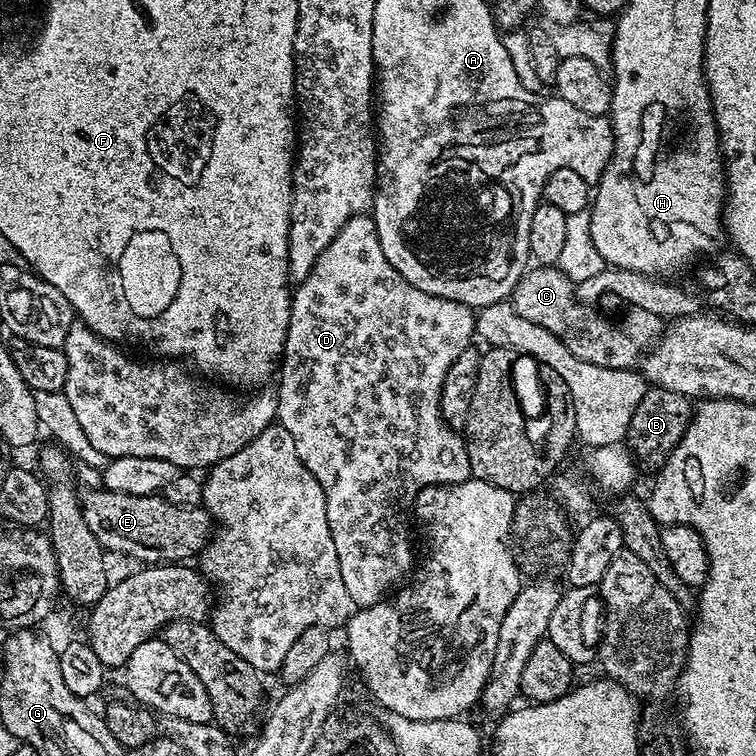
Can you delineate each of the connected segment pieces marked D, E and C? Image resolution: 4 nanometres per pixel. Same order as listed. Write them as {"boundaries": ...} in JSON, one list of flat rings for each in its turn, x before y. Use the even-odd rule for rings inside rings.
{"boundaries":[[[368,214,350,218,346,226,338,230,334,242,330,242,318,262,314,262,310,274,295,285,290,306,290,326,286,330,284,354,278,365,280,389,275,389,274,392,276,414,279,424,290,434,290,438,294,438,298,458,302,458,306,470,310,470,310,474,318,478,318,486,322,486,326,494,326,518,330,522,330,538,334,538,334,550,338,550,338,570,342,570,342,582,357,609,379,604,413,571,412,536,408,533,408,516,410,520,417,494,435,484,457,484,473,479,464,437,457,429,444,423,440,395,446,370,450,370,454,358,458,358,462,350,470,347,475,336,476,312,473,309,466,307,462,302,426,294,426,290,410,286,410,282,406,282,406,278,402,278,402,274,398,274,398,270,394,270,394,266,386,262,386,254,382,254,382,242,378,242,376,222]],[[106,487,87,489,80,496,85,520,91,533,109,553,121,552,144,566,188,562,199,557,214,532,214,521,203,507,175,504,163,495,118,494]],[[536,266,525,271,516,283,510,302,522,318,530,318,530,322,538,322,538,326,550,330,550,334,558,337,568,347,570,354,582,358,582,362,614,370,635,369,648,355,652,345,664,335,666,327,662,317,650,314,650,310,629,307,616,318,621,320,616,320,593,305,580,303,576,299,574,284,556,266]]]}

